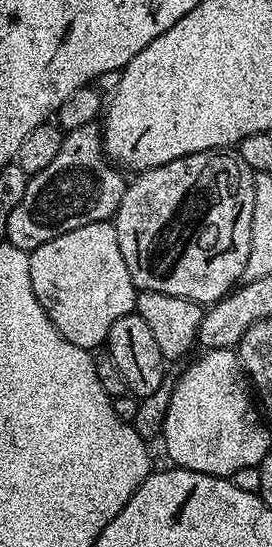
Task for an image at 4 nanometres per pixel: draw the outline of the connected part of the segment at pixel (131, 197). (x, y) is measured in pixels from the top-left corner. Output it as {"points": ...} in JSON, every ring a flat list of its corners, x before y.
{"points":[[231,152,187,154,184,158,178,158,169,164,161,164,152,170,136,173,132,178,135,179,127,182,127,190,121,196,121,204,117,208,113,221,117,232,117,244,121,244,121,256,125,256,125,268,129,268,129,276,134,280,136,287,139,290,152,290,165,292,169,296,181,296,185,300,193,300,200,304,214,304,236,289,237,283,243,278,245,272,245,260,249,260,249,244,253,228,255,174,247,167,243,159]]}

